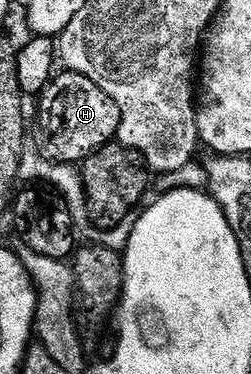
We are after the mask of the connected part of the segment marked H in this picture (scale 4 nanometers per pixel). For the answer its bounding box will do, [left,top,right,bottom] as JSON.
[38,70,125,164]

